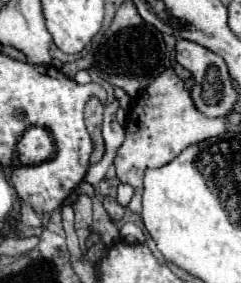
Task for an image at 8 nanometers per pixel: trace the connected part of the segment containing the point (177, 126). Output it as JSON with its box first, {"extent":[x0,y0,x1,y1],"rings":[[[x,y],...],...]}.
{"extent":[113,69,225,213],"rings":[[[165,69],[161,75],[157,75],[151,81],[151,85],[139,97],[135,97],[135,101],[129,109],[129,123],[127,123],[125,131],[127,131],[125,133],[127,137],[121,143],[121,147],[117,149],[113,165],[117,169],[117,179],[135,189],[135,195],[127,207],[133,213],[141,213],[145,171],[167,165],[189,145],[223,135],[225,121],[209,119],[209,117],[197,113],[197,109],[189,97],[189,91],[183,87],[183,81],[175,75],[173,69]]]}

